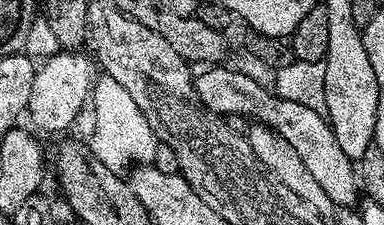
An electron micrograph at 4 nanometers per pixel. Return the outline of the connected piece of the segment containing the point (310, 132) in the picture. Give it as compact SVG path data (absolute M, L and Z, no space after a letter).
M222 67L203 68L206 70L195 76L196 95L203 107L227 118L251 117L249 119L251 122L273 129L280 135L280 139L285 139L296 150L296 155L300 155L304 167L312 171L316 183L320 183L324 195L328 195L328 199L332 199L336 207L359 204L360 178L356 172L355 162L344 155L344 151L340 151L340 143L336 143L336 135L330 122L315 106L282 98L276 92L258 85L256 78L249 77L238 69L218 68Z

